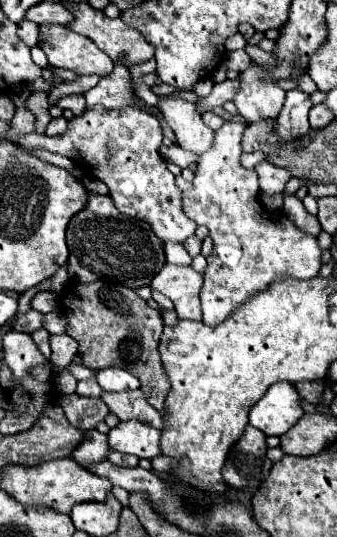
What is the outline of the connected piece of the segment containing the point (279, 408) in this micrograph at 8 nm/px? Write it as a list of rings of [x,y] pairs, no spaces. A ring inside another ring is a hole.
[[[287,381],[275,383],[249,411],[249,423],[265,435],[287,433],[303,415],[301,397]]]

